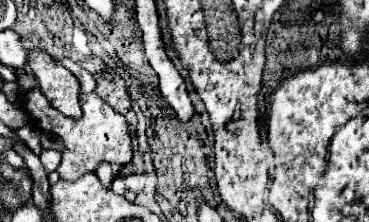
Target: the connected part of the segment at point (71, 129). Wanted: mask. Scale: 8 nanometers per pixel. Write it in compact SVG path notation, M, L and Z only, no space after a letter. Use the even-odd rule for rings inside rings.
M33 88L31 92L27 92L23 96L21 104L29 112L31 122L37 120L41 130L57 134L57 136L63 138L65 152L63 152L63 160L57 168L57 172L63 180L71 180L71 182L79 180L83 174L95 172L95 164L101 164L101 162L121 166L121 164L127 164L131 160L131 140L129 140L129 130L127 130L125 118L119 112L115 112L109 104L105 104L95 92L81 96L83 116L79 120L67 118L61 112L57 112L47 102L47 98L41 94L39 88Z

